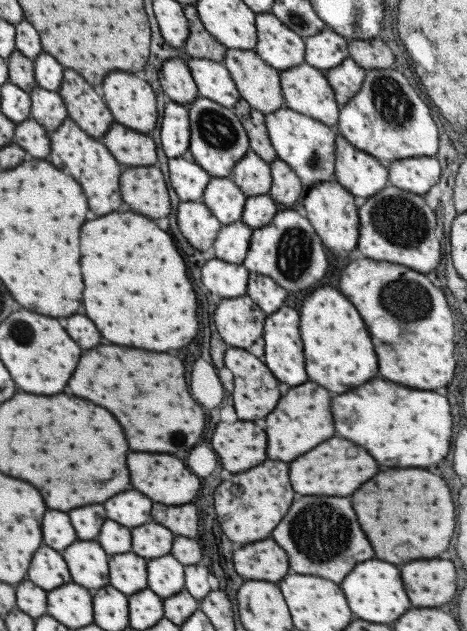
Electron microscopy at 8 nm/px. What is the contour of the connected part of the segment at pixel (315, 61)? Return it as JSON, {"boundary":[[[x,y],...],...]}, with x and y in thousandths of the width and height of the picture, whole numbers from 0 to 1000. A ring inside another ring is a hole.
{"boundary":[[[690,46],[672,57],[649,62],[651,100],[692,114],[724,105],[747,89],[743,63],[707,46]]]}

